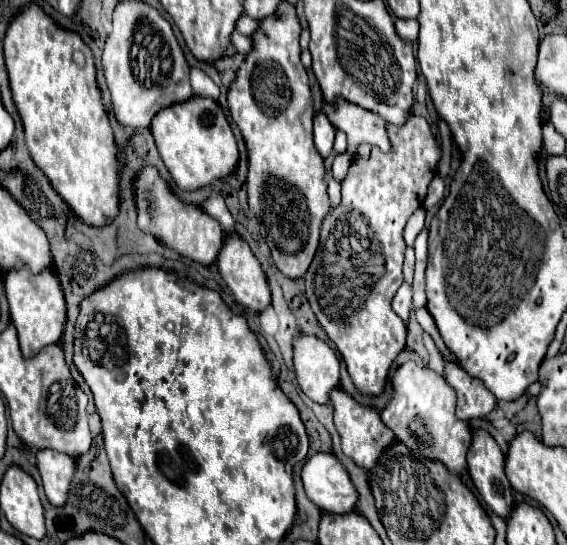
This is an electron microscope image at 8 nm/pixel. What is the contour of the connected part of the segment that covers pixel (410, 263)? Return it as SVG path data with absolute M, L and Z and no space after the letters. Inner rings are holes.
M408 247L406 259L404 259L404 281L412 283L412 277L414 277L414 249Z

